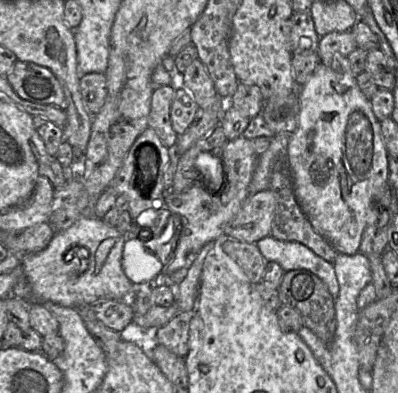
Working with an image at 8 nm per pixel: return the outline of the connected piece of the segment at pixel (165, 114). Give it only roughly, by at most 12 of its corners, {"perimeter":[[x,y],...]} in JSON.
{"perimeter":[[175,84],[155,87],[148,126],[173,150],[171,123]]}

